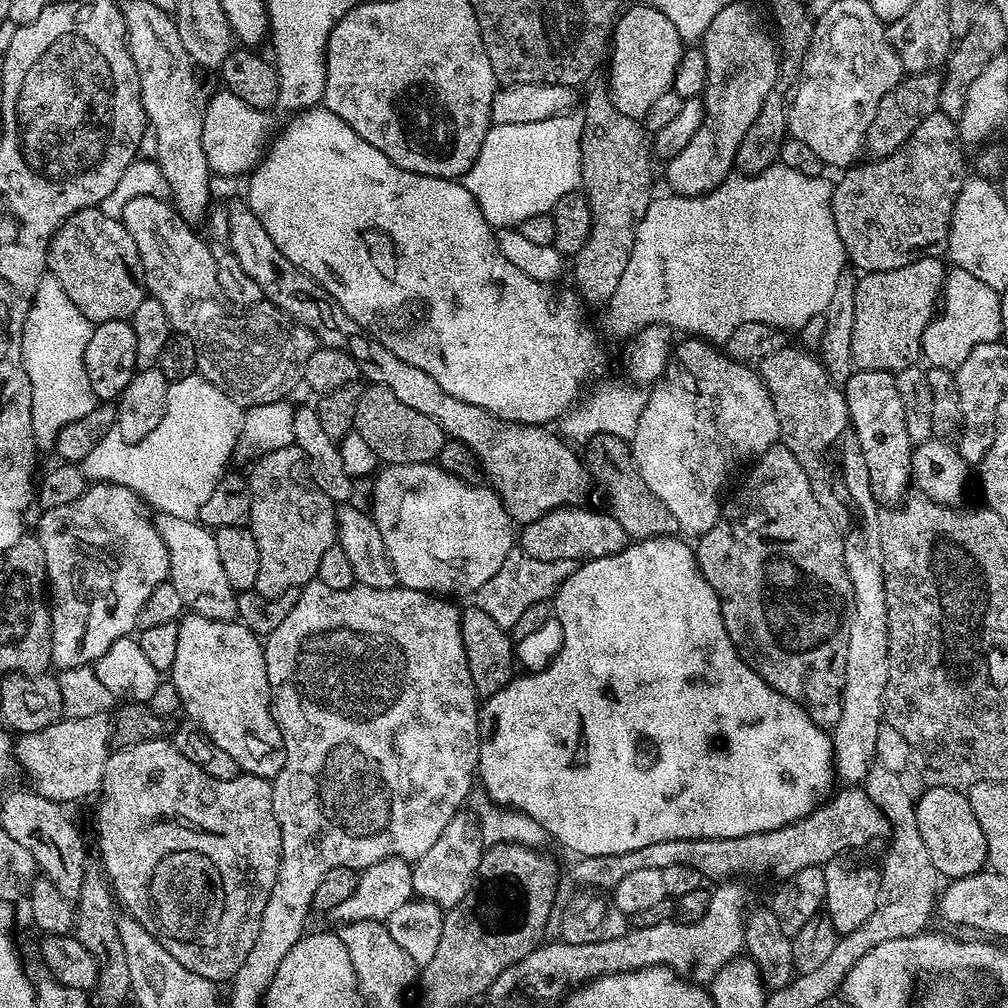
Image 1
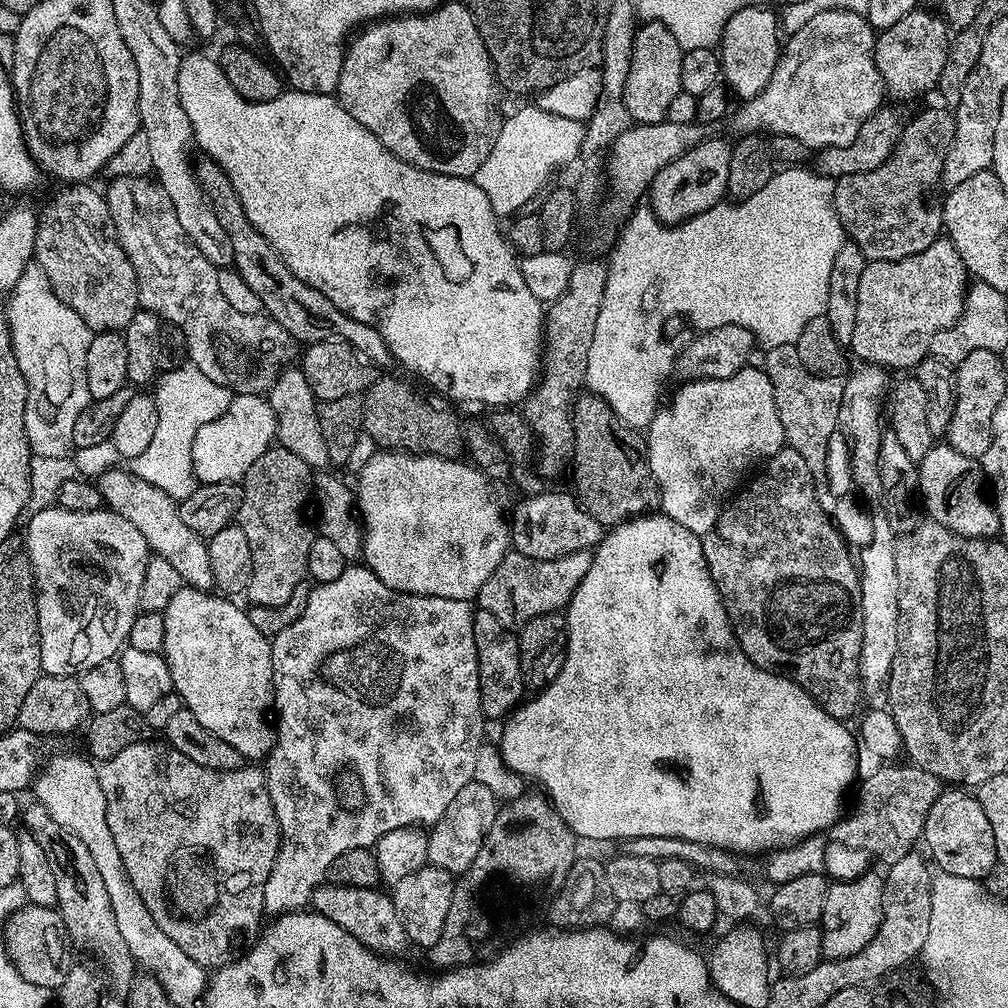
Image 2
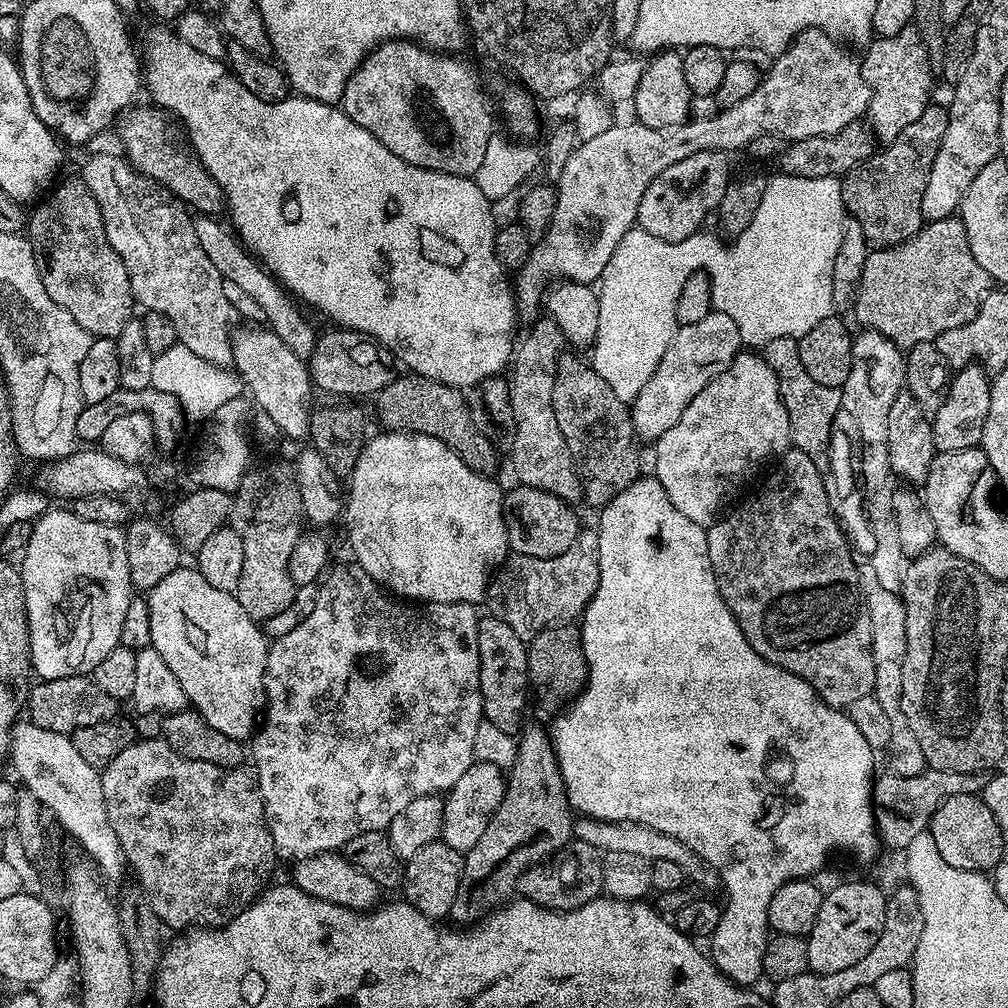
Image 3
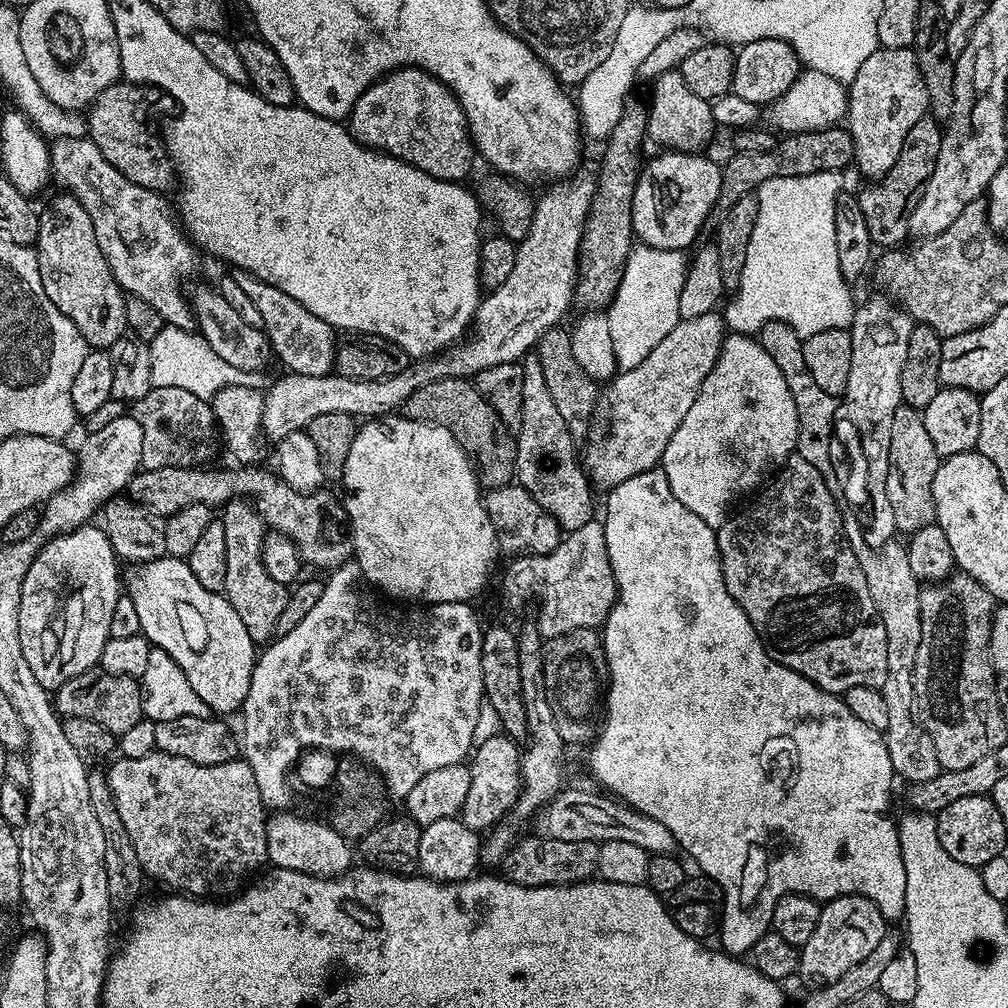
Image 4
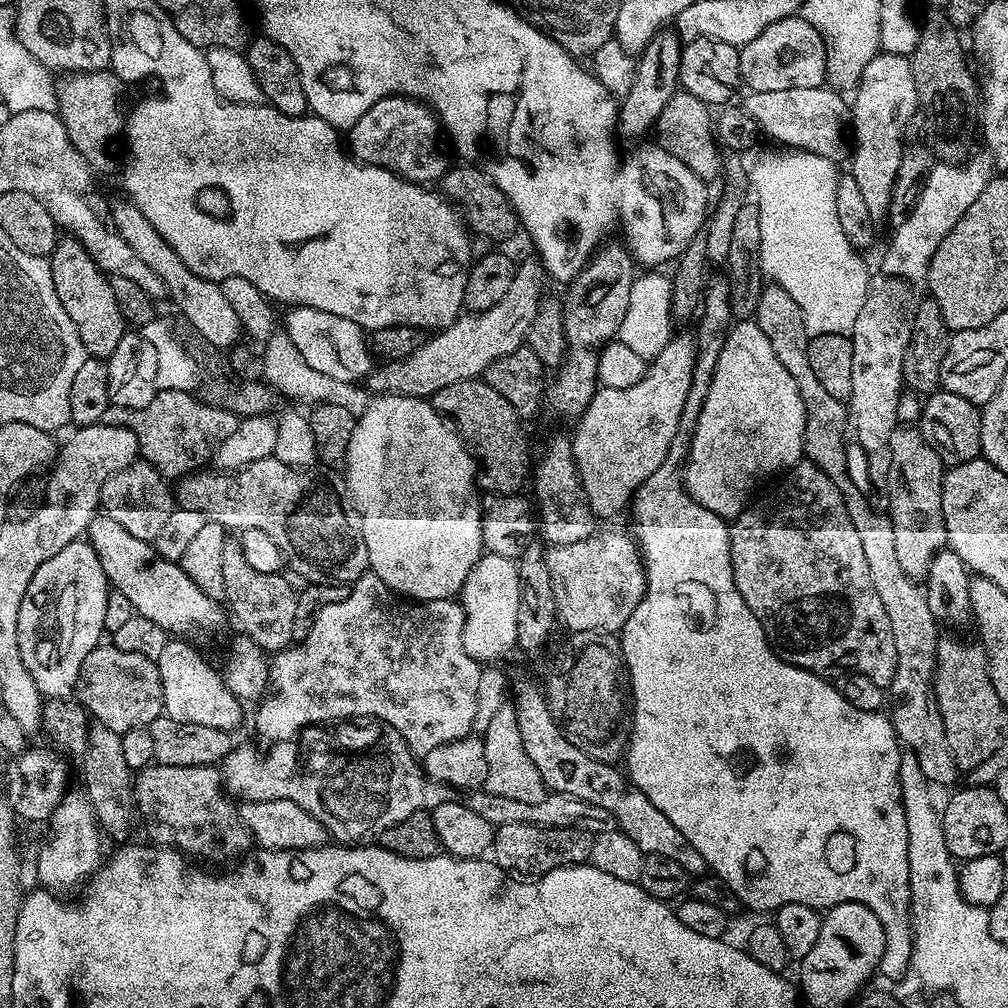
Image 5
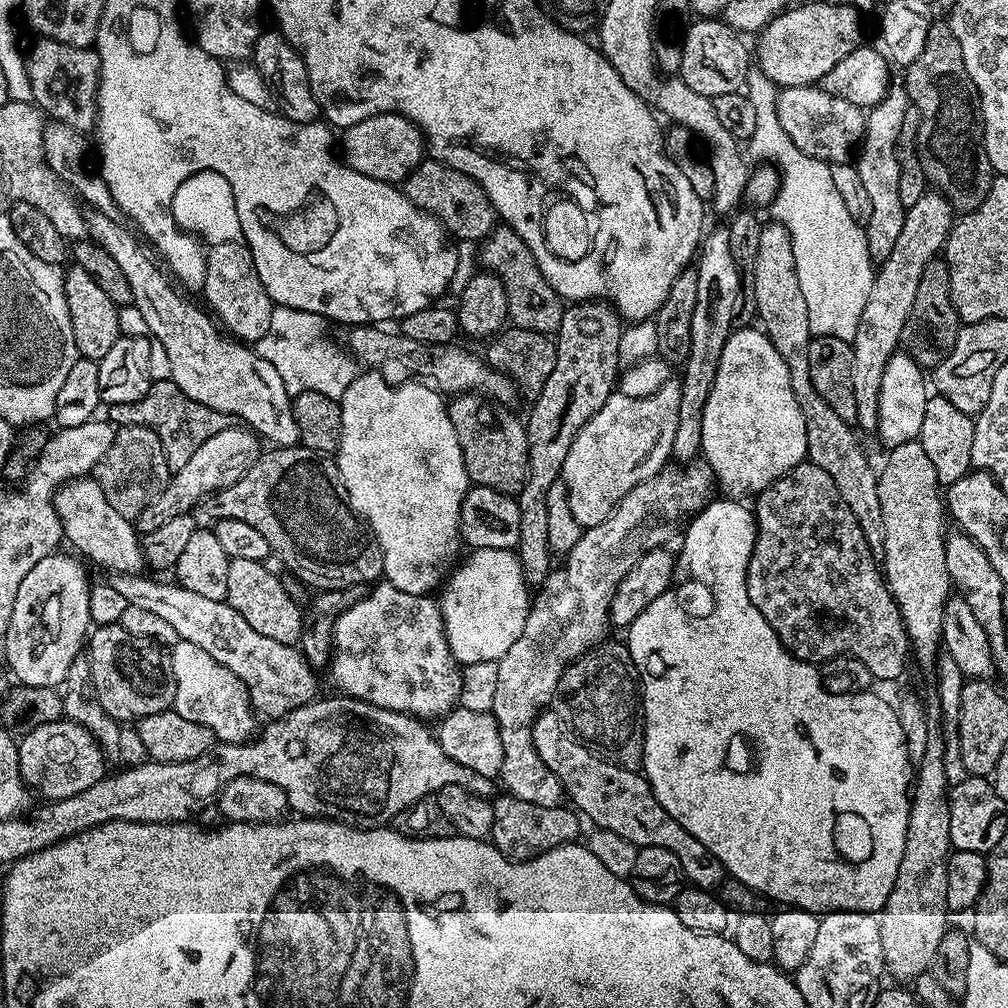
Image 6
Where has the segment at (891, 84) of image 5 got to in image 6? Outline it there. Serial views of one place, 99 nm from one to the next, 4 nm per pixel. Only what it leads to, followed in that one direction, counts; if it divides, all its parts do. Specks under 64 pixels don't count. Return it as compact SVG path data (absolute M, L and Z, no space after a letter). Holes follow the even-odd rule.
M903 86L889 87L882 102L867 109L864 138L854 160L858 175L862 177L862 186L866 186L866 194L870 194L870 203L874 206L870 214L870 222L863 225L863 229L868 252L876 262L890 258L894 250L894 242L898 242L898 233L902 231L906 209L900 193L900 167L896 143L902 134L902 124L909 119L909 116L908 91Z

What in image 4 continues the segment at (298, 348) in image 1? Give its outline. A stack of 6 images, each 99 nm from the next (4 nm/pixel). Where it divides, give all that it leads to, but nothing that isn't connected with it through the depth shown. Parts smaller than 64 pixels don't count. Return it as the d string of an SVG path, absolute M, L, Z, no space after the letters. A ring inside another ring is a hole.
M66 138L62 142L56 142L51 145L50 148L51 154L52 154L52 176L54 177L55 183L56 180L60 184L65 184L67 191L72 195L74 198L78 198L78 202L82 202L82 206L86 206L86 210L90 214L90 222L94 222L94 234L98 238L98 246L102 246L102 254L106 254L106 262L110 266L110 270L114 274L114 278L118 282L118 286L122 289L124 289L125 293L129 296L137 296L138 298L143 298L145 302L150 302L150 306L154 306L154 310L158 310L158 314L162 314L162 318L164 319L165 325L174 327L174 328L186 328L191 329L193 327L194 321L192 319L192 309L190 307L190 300L189 297L186 295L186 288L184 292L184 279L187 278L188 275L191 274L192 271L196 268L196 256L198 257L197 249L194 247L191 239L186 235L183 227L178 223L177 217L174 215L174 208L172 205L172 208L170 205L167 204L165 197L161 195L159 192L151 192L149 188L143 188L142 186L138 186L134 182L130 182L130 178L126 178L123 176L121 172L118 170L114 170L114 166L110 166L110 162L106 162L106 158L102 158L102 150L98 150L98 146L94 146L94 142L92 140L89 140L87 138Z

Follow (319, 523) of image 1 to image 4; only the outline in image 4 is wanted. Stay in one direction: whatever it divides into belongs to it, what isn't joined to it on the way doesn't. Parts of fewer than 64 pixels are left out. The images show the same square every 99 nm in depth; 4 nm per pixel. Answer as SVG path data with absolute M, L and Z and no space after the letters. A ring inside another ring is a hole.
M244 498L223 505L218 518L226 530L226 586L222 595L230 602L230 606L234 606L238 618L242 618L253 642L258 646L267 645L276 636L278 618L282 618L282 610L286 610L290 592L285 585L274 582L274 578L270 578L266 572L262 560L265 522L255 503Z

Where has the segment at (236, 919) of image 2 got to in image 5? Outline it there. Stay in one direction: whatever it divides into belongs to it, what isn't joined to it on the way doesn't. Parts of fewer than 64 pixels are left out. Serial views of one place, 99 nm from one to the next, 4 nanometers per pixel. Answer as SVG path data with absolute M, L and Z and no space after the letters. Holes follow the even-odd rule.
M153 762L135 773L134 804L139 815L141 812L148 816L152 823L151 839L157 845L183 852L185 857L197 856L224 864L249 851L248 829L240 820L237 801L225 791L219 767L166 766Z

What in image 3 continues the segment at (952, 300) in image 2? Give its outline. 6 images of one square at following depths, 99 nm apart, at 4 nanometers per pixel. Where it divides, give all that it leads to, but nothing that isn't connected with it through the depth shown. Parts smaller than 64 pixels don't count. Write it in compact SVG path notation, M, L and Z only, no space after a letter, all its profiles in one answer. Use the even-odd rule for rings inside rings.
M956 216L925 223L914 238L893 248L877 248L869 251L866 266L862 266L862 282L856 295L854 313L865 329L880 332L907 350L927 340L935 341L946 330L954 330L974 318L980 299L989 291L990 279L986 270L975 261L967 242L963 222Z

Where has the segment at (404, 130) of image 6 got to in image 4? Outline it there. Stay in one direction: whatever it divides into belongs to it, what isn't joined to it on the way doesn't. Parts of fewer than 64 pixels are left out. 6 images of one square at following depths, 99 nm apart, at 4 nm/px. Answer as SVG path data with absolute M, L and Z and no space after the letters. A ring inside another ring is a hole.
M397 68L375 80L352 107L350 131L364 147L398 158L439 180L467 181L472 163L478 160L458 98L437 76L420 68Z

